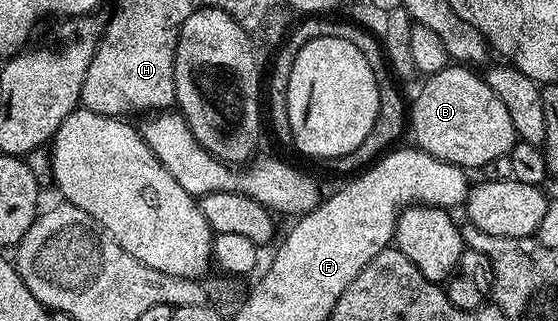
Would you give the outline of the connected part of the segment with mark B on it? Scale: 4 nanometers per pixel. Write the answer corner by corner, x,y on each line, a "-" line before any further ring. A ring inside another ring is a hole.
451,63
444,70
425,77
421,81
422,89
414,96
414,104
412,100
408,108
408,132
409,135
414,135
413,143
436,159
467,170
480,170
484,162
508,156
516,143
512,117
509,116
504,102
500,102
492,86
488,86
485,79
474,72
477,71
473,67

